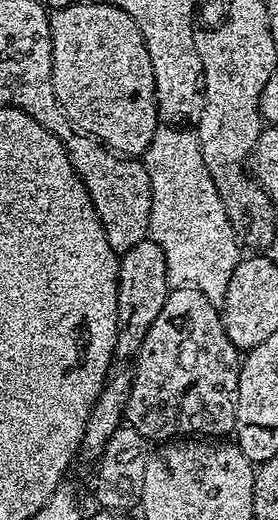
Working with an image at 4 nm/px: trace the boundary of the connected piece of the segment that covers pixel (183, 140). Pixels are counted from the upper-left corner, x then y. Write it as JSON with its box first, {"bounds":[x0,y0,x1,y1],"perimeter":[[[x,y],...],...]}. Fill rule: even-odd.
{"bounds":[142,126,242,308],"perimeter":[[[157,126],[150,146],[142,155],[147,175],[150,177],[151,209],[148,224],[149,238],[158,243],[163,251],[167,267],[167,279],[171,288],[193,288],[202,291],[216,308],[221,308],[225,301],[226,287],[234,267],[242,259],[239,238],[233,231],[229,217],[222,205],[221,196],[206,168],[202,158],[200,141],[195,130],[176,127]]]}

